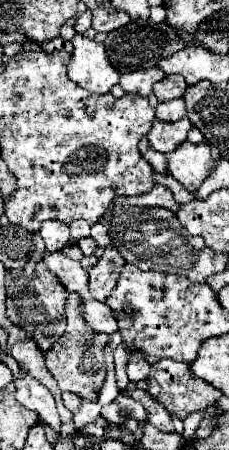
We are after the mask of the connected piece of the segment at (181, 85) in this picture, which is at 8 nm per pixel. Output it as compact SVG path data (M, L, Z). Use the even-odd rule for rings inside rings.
M167 75L165 79L161 79L155 87L153 93L157 95L159 101L169 101L169 99L177 99L183 97L187 89L187 83L181 75Z

